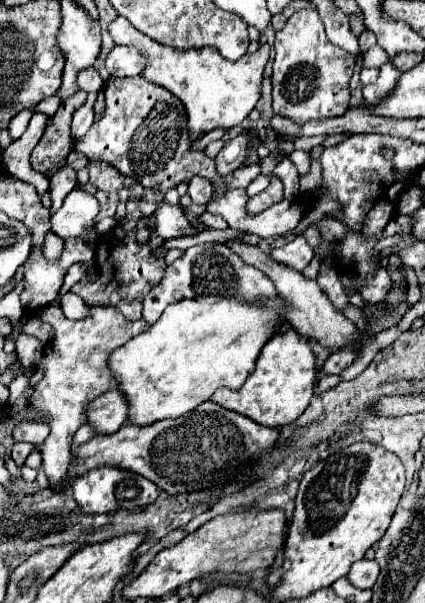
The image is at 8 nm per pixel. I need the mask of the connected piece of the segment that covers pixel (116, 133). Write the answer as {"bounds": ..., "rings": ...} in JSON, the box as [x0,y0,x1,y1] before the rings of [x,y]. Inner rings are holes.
{"bounds":[74,75,258,191],"rings":[[[140,75],[132,79],[136,85],[136,95],[130,95],[130,77],[110,77],[106,81],[104,113],[92,123],[90,131],[74,143],[74,149],[82,151],[90,161],[106,161],[120,173],[134,177],[146,187],[158,187],[160,191],[168,191],[180,181],[190,181],[194,175],[208,177],[214,187],[218,187],[218,179],[222,179],[222,185],[228,185],[228,189],[244,189],[258,175],[258,165],[250,165],[230,173],[228,177],[218,177],[214,171],[214,159],[190,149],[182,101],[170,91],[148,83]],[[134,135],[136,143],[132,143]]]}

